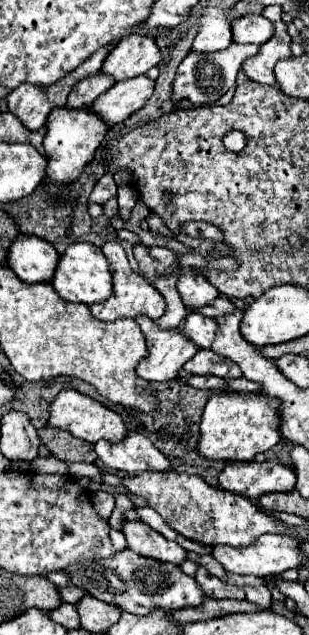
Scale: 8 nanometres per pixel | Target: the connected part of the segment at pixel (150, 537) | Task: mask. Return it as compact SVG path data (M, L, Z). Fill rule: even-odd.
M124 519L122 533L126 537L128 549L132 549L140 555L148 555L152 559L168 561L174 565L180 565L186 559L186 551L178 543L168 541L166 537L162 537L158 531L154 531L150 525L146 525L142 521Z

